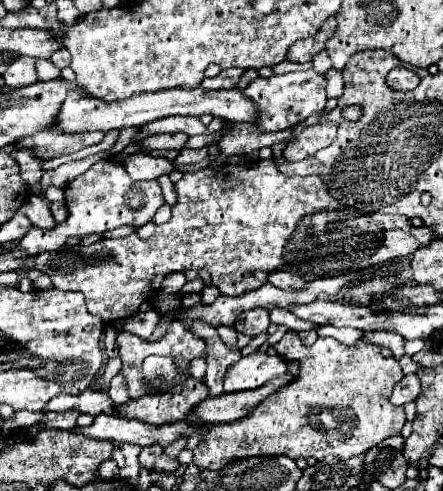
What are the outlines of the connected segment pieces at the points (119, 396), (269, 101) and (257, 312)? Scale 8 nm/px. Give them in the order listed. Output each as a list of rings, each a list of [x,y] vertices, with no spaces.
[[[116,376],[112,382],[110,382],[110,398],[114,400],[114,404],[126,404],[128,402],[128,396],[126,396],[126,384],[122,380],[122,376]]]
[[[314,70],[290,72],[284,76],[272,74],[270,78],[258,76],[254,82],[248,84],[244,94],[248,98],[252,98],[258,106],[256,122],[266,132],[276,132],[276,130],[296,126],[298,122],[304,122],[308,116],[320,112],[326,106],[326,80],[324,80],[324,74],[318,74]]]
[[[252,308],[242,312],[242,316],[238,316],[236,320],[236,330],[246,334],[246,336],[258,336],[262,332],[268,330],[270,326],[270,316],[266,308]]]

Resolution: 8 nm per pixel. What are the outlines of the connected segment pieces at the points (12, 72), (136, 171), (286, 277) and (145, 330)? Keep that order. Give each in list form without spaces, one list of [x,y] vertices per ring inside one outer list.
[[[18,56],[16,62],[12,62],[6,68],[6,84],[12,88],[24,88],[34,82],[38,82],[38,72],[36,72],[36,58],[30,56]]]
[[[138,154],[138,156],[128,158],[124,162],[124,168],[132,180],[156,180],[158,176],[172,172],[174,166],[172,166],[172,160],[168,158]]]
[[[272,272],[268,276],[268,282],[278,286],[278,288],[304,288],[306,286],[306,280],[296,276],[296,274],[290,274],[290,272]]]
[[[138,310],[134,316],[130,316],[122,328],[126,330],[132,330],[136,336],[142,336],[142,338],[150,338],[154,328],[158,326],[160,322],[160,314],[156,310]]]

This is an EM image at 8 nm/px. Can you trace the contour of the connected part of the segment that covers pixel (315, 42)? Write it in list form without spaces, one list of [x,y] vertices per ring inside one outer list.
[[[330,18],[328,24],[322,28],[322,32],[318,32],[318,36],[312,36],[310,40],[298,40],[298,44],[292,44],[286,54],[286,60],[296,62],[296,64],[310,62],[314,58],[314,54],[324,50],[326,42],[334,36],[334,32],[336,32],[336,24],[334,24],[334,18]]]

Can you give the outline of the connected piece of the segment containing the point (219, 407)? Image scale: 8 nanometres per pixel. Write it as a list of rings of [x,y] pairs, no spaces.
[[[290,374],[282,376],[282,380],[272,380],[270,384],[264,384],[262,388],[248,390],[248,392],[234,392],[234,394],[220,394],[220,396],[208,396],[202,400],[192,414],[198,416],[204,424],[218,424],[218,422],[234,422],[246,414],[250,414],[250,408],[254,408],[260,400],[264,400],[268,394],[276,392],[280,386],[286,386],[292,380]]]

